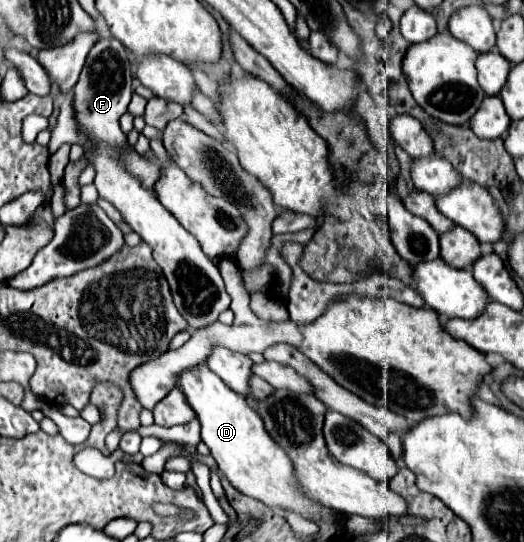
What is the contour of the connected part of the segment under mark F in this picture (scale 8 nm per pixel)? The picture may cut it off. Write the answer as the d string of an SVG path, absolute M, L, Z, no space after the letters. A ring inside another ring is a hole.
M101 38L89 52L87 62L83 66L81 78L75 92L75 114L81 124L83 134L95 144L95 152L85 148L91 164L97 168L95 186L99 196L115 204L115 208L123 214L125 222L151 246L155 262L161 266L175 300L177 310L187 320L189 328L205 328L217 322L219 314L229 308L231 298L225 290L223 278L217 266L201 252L197 240L185 232L185 228L177 222L177 218L163 208L163 204L141 186L137 178L133 178L125 166L123 156L127 152L127 136L121 132L119 118L127 112L127 106L133 96L133 76L127 48L117 38ZM121 60L121 62L119 62ZM121 64L121 66L119 66Z

